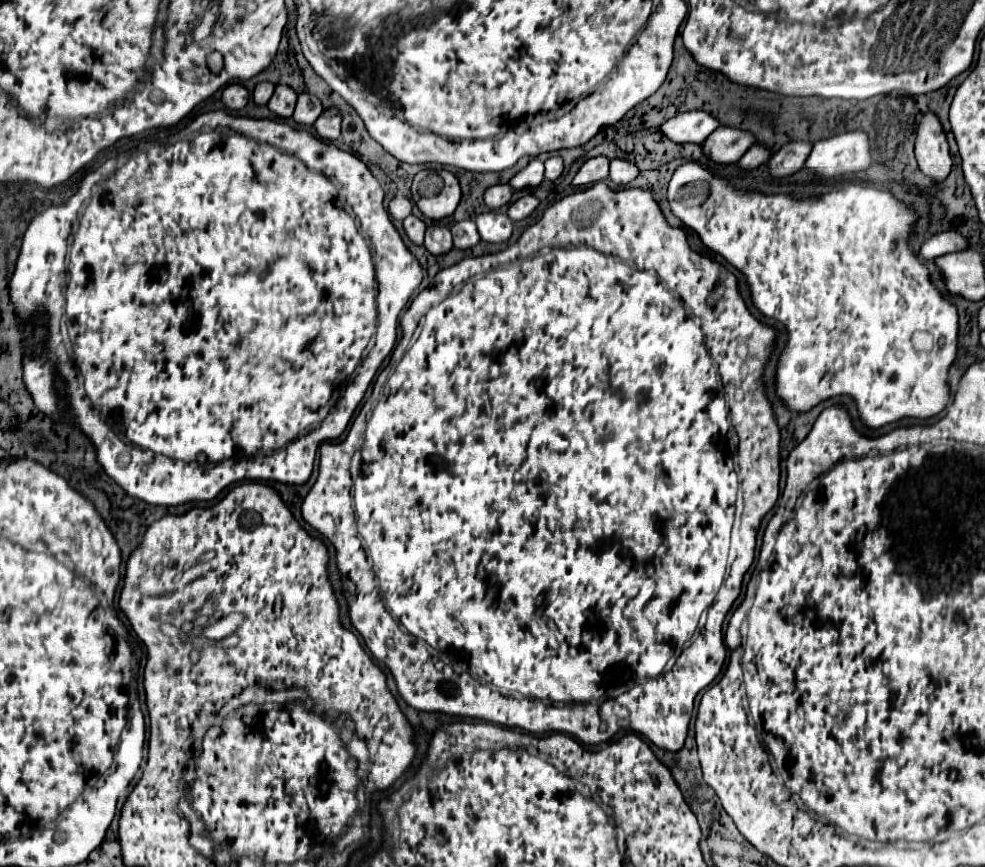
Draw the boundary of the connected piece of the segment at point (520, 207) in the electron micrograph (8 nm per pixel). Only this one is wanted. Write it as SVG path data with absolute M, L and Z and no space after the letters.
M524 195L518 201L514 201L508 209L508 217L512 221L522 221L524 217L528 217L534 209L538 207L538 199L534 195Z

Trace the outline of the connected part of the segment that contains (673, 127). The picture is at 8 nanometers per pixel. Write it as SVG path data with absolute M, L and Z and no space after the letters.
M688 111L682 115L676 115L662 123L662 133L672 141L672 143L702 143L714 129L718 129L720 123L704 113L704 111Z

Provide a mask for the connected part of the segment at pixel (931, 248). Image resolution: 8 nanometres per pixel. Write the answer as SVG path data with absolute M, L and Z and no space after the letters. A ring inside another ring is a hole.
M942 231L936 233L932 237L928 237L922 247L920 247L920 255L924 259L936 259L944 253L954 253L954 251L962 251L966 249L966 239L958 233L958 231Z

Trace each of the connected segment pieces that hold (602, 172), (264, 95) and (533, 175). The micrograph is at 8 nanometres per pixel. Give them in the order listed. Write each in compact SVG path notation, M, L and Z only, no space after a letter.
M594 157L594 159L588 159L580 171L576 173L574 177L574 185L576 187L584 187L584 185L592 185L596 181L602 181L608 177L608 159L606 157Z
M258 83L256 89L254 89L254 93L252 93L254 103L256 105L266 105L270 101L272 93L274 93L274 85L272 83Z
M532 159L526 169L522 169L510 179L510 187L516 191L526 189L526 187L538 187L542 179L544 179L544 163L538 159Z

